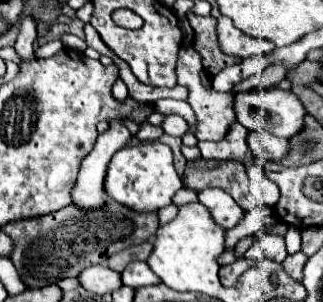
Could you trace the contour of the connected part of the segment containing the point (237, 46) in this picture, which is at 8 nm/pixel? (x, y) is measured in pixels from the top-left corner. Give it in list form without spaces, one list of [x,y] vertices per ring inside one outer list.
[[[219,16],[217,20],[217,42],[223,54],[235,56],[235,58],[251,58],[257,54],[269,54],[273,50],[273,44],[267,40],[243,36],[227,16]]]

